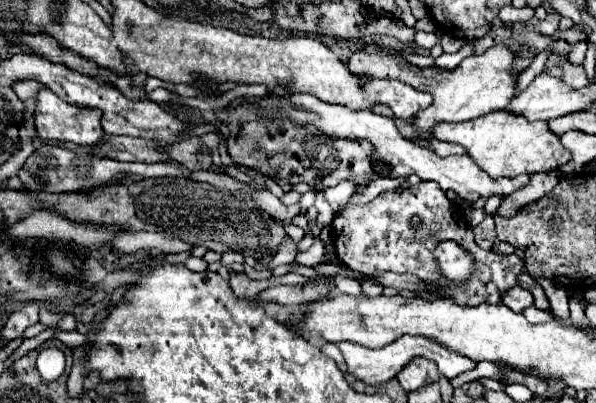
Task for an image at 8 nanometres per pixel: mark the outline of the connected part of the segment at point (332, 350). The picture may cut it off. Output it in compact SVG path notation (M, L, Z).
M326 343L321 350L326 356L333 359L339 369L346 374L347 366L337 344Z

